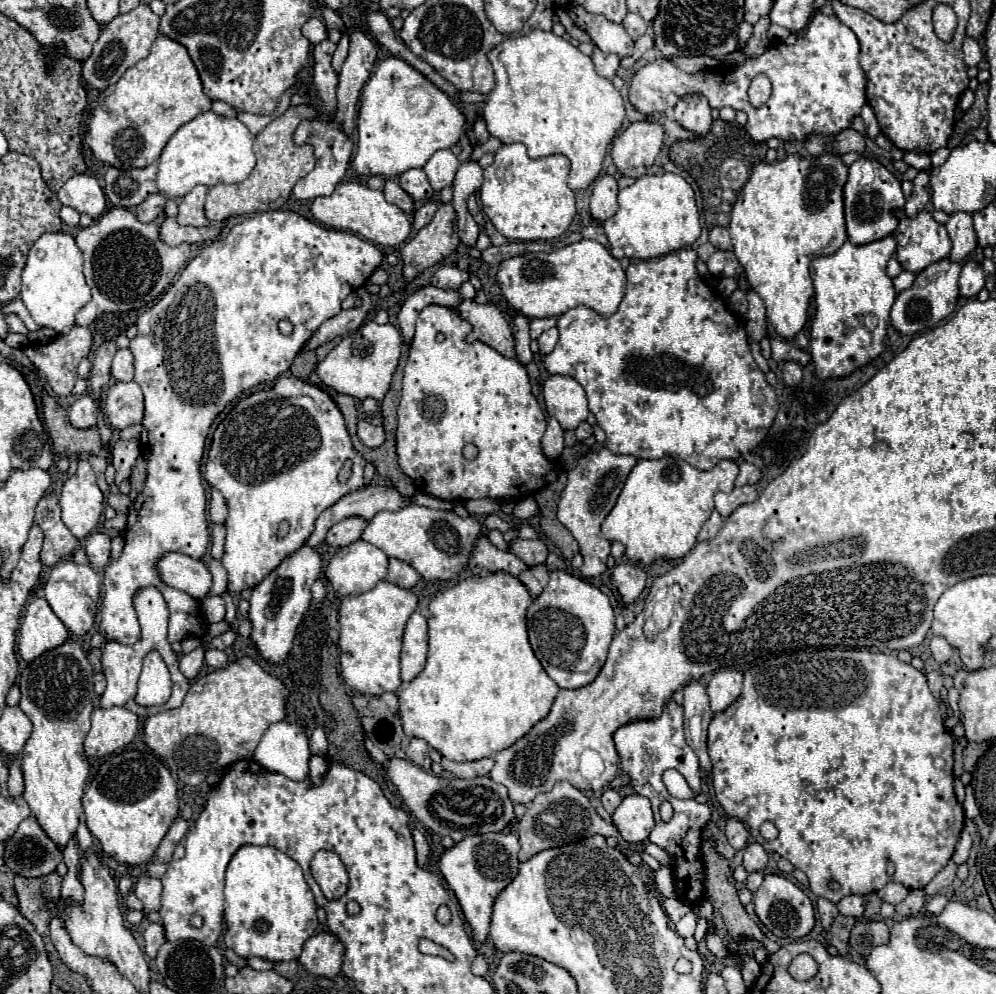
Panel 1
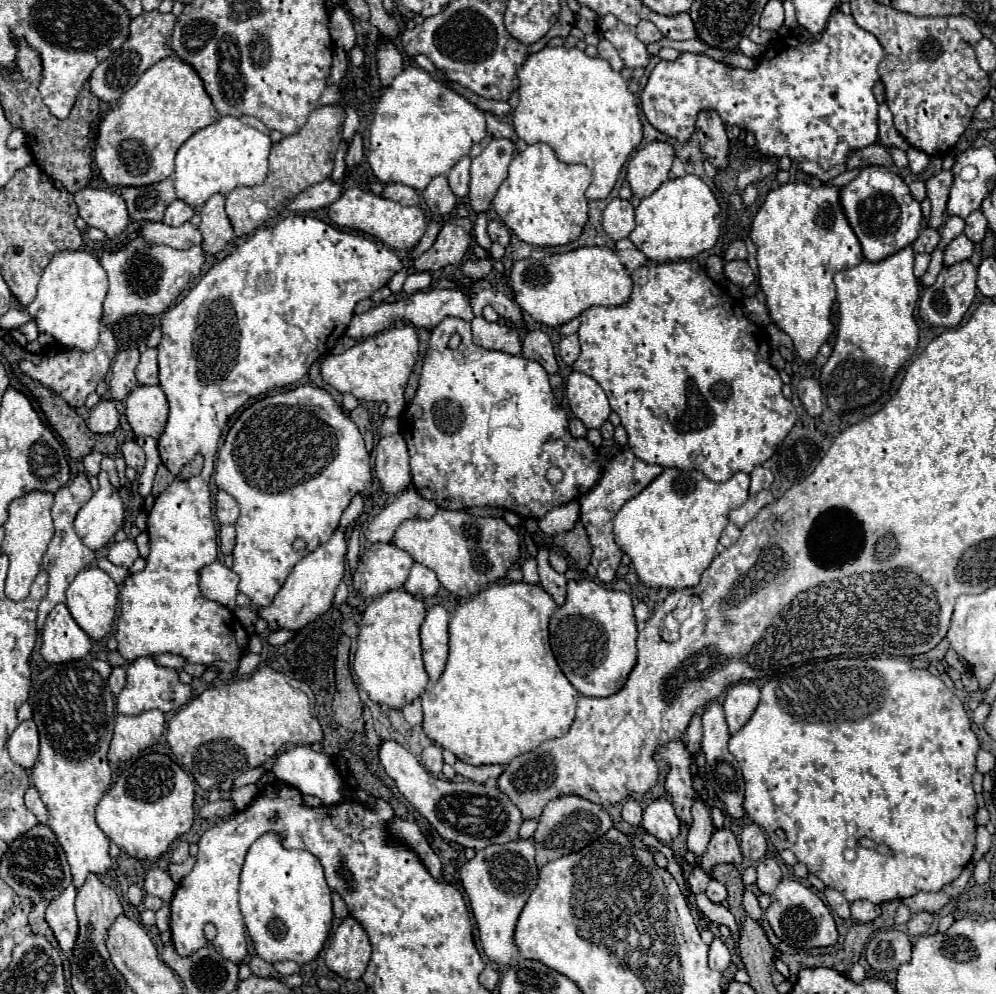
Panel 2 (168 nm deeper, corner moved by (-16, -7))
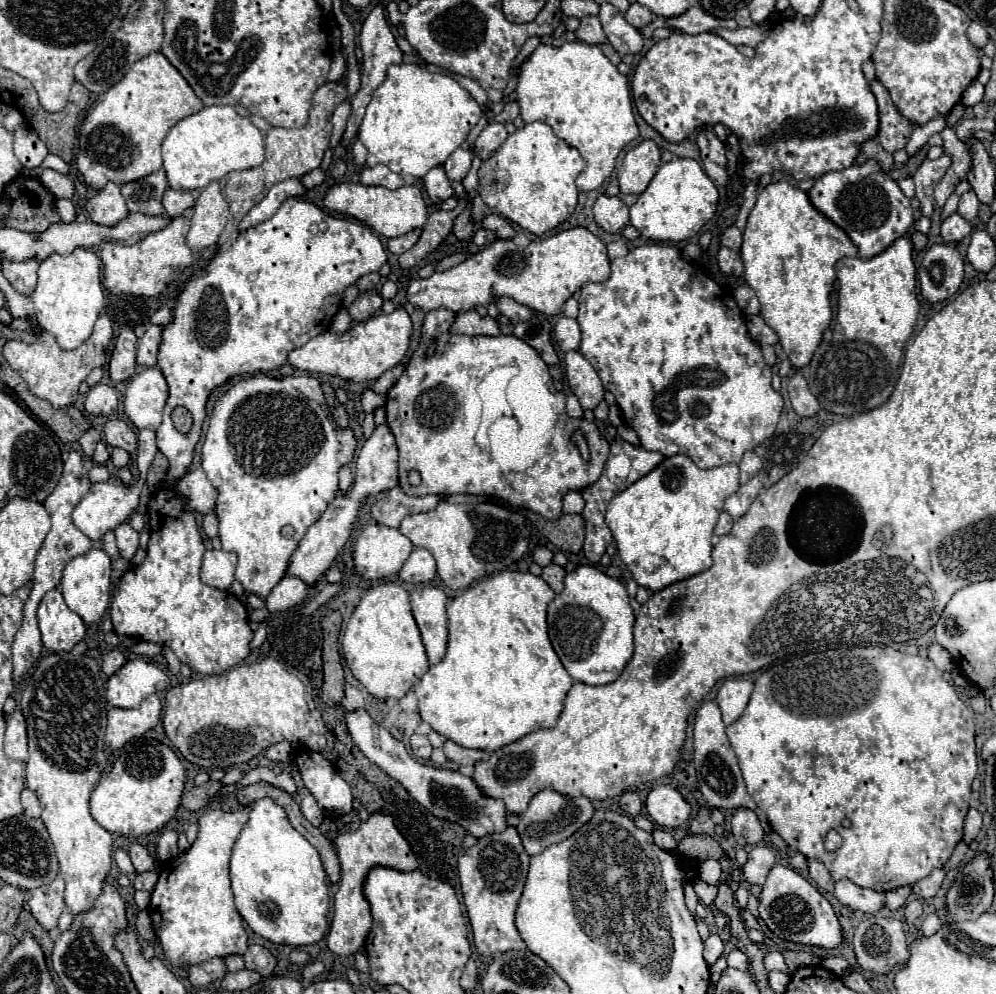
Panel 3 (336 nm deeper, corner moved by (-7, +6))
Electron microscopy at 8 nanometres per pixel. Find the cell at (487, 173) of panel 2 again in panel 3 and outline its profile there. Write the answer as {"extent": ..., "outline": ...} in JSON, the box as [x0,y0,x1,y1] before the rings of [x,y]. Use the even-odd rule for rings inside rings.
{"extent":[473,122,507,160],"outline":[[[491,122],[475,140],[475,146],[473,146],[473,154],[479,156],[481,160],[487,160],[491,158],[491,154],[495,154],[495,150],[507,140],[507,130],[503,124],[497,124],[497,122]]]}

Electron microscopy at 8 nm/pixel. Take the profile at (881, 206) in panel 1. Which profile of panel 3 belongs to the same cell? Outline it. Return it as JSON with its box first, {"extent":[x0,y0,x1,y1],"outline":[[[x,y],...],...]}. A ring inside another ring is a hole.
{"extent":[809,160,915,258],"outline":[[[867,160],[861,166],[853,164],[839,172],[823,174],[809,190],[809,198],[821,214],[825,214],[847,232],[847,236],[859,248],[861,258],[871,258],[883,252],[891,242],[895,242],[895,238],[905,236],[915,220],[909,198],[875,160]]]}

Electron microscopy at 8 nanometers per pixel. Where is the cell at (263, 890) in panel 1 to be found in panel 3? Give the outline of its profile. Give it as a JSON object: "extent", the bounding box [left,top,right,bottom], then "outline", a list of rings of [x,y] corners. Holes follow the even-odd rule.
{"extent":[231,798,329,946],"outline":[[[271,798],[253,802],[249,822],[233,846],[231,888],[239,914],[257,936],[287,946],[315,944],[325,936],[329,888],[321,858]]]}

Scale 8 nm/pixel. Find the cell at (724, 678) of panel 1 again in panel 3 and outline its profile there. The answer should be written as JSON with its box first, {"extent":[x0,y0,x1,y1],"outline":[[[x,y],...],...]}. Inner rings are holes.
{"extent":[717,676,753,724],"outline":[[[741,676],[727,678],[721,684],[721,688],[717,692],[717,704],[721,708],[725,724],[735,722],[743,714],[751,692],[753,692],[753,682],[741,678]]]}

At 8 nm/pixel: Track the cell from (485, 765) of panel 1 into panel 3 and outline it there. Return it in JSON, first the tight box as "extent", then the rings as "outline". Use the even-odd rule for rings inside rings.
{"extent":[443,740,491,766],"outline":[[[447,740],[447,742],[443,744],[443,752],[445,752],[445,756],[447,756],[451,762],[455,762],[455,764],[459,764],[459,766],[475,764],[475,762],[487,760],[487,758],[491,756],[491,754],[485,752],[485,750],[469,750],[469,748],[463,748],[463,746],[459,746],[459,744],[451,742],[451,740]]]}

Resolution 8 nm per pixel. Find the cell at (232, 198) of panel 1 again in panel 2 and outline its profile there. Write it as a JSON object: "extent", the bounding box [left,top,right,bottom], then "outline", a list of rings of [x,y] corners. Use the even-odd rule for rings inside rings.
{"extent":[226,105,344,237],"outline":[[[322,105],[318,107],[310,117],[308,123],[292,137],[284,137],[280,143],[276,143],[270,151],[270,171],[268,179],[262,185],[256,187],[236,187],[226,195],[226,213],[230,217],[230,223],[234,227],[234,233],[238,237],[254,233],[256,225],[248,215],[248,205],[252,203],[264,203],[274,205],[274,215],[278,215],[300,191],[304,191],[310,185],[316,185],[330,177],[334,169],[334,155],[336,145],[342,141],[342,127],[344,127],[344,109],[342,105]]]}

